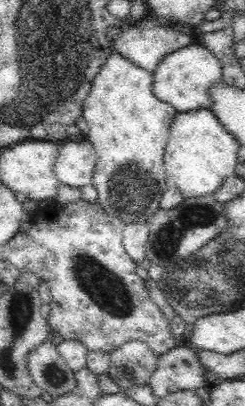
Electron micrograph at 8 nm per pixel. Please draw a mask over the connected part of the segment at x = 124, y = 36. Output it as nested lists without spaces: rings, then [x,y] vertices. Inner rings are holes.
[[[147,21],[119,32],[111,46],[125,59],[132,60],[137,67],[152,72],[166,55],[178,48],[189,47],[190,43],[193,43],[191,35],[167,31],[159,23]]]

